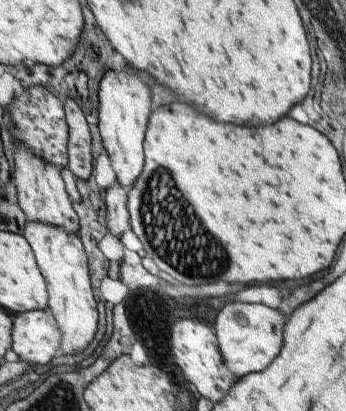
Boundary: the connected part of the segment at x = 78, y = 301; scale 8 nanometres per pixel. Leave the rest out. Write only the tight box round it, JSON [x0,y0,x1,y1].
[22,222,99,358]

